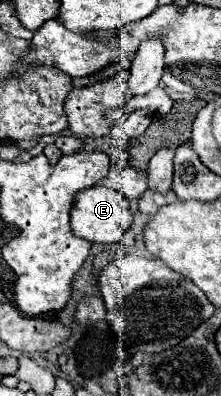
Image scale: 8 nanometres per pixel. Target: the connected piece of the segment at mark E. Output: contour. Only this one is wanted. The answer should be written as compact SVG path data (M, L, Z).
M94 185L94 187L82 189L76 193L74 205L70 211L70 223L72 223L74 235L84 237L92 243L114 245L114 243L120 243L122 235L130 229L132 213L130 213L128 201L124 199L124 195L120 195L120 191L110 189L110 187L102 187L102 185Z

